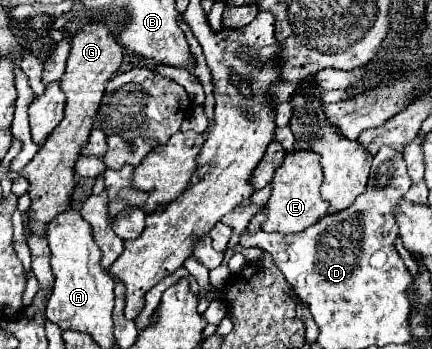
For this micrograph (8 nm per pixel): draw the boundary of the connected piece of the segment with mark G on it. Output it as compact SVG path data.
M103 23L83 25L75 33L75 37L71 41L71 53L67 59L67 69L61 77L61 89L67 95L65 117L53 129L53 133L47 137L47 141L39 149L39 153L21 171L21 175L31 183L31 187L29 187L31 229L39 235L43 235L43 231L47 229L47 223L57 213L63 213L71 203L71 191L75 187L73 165L79 157L81 145L85 145L85 141L89 139L93 119L95 119L97 107L99 107L103 91L105 91L105 83L119 69L121 61L123 61L123 49L117 43L115 33L111 29L107 29Z

